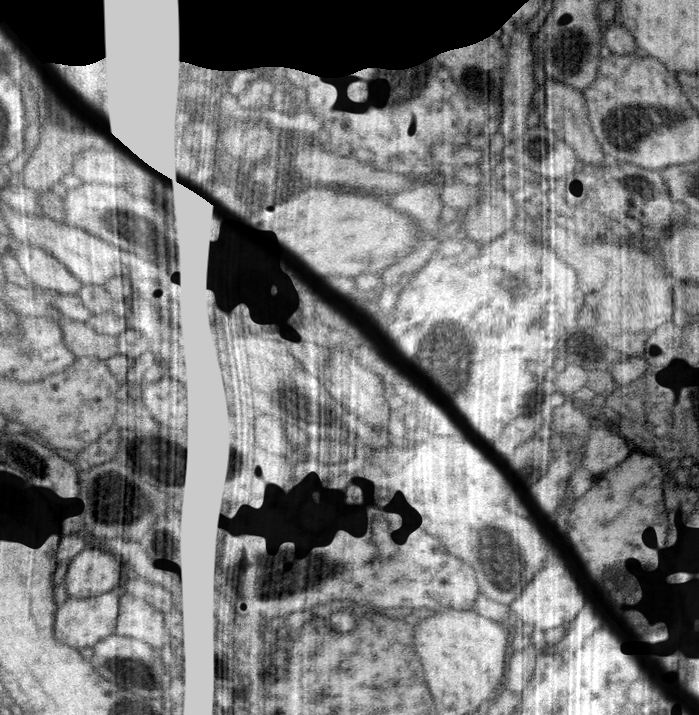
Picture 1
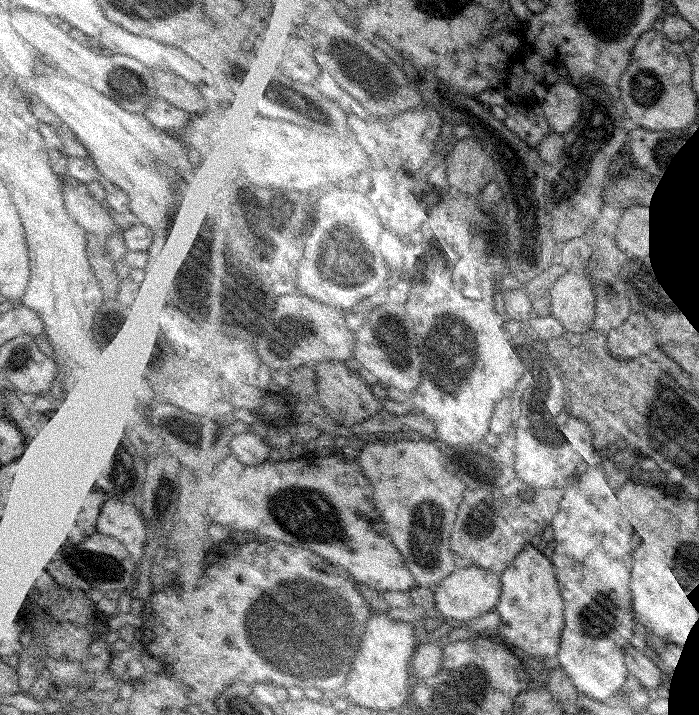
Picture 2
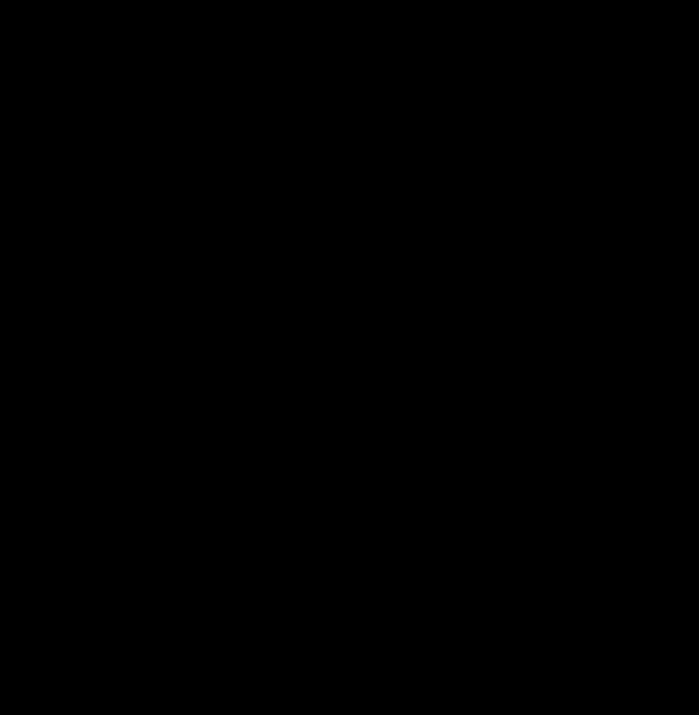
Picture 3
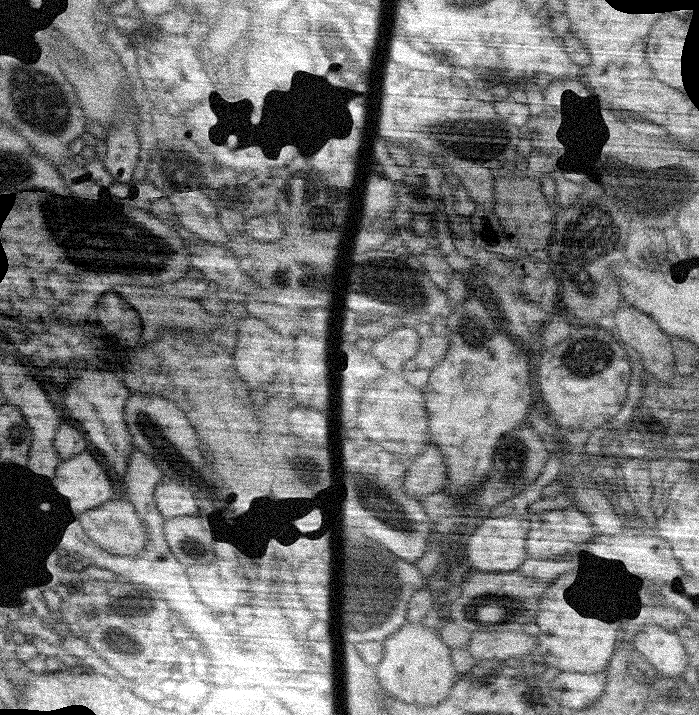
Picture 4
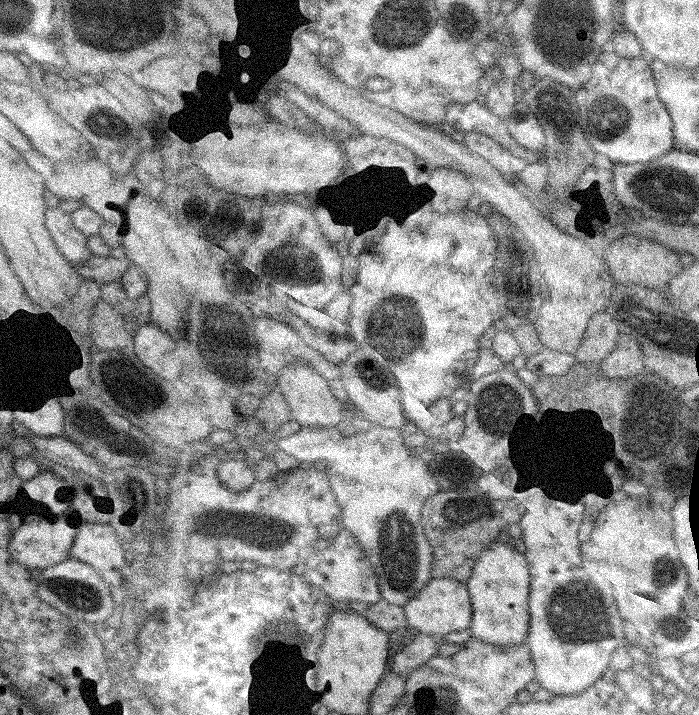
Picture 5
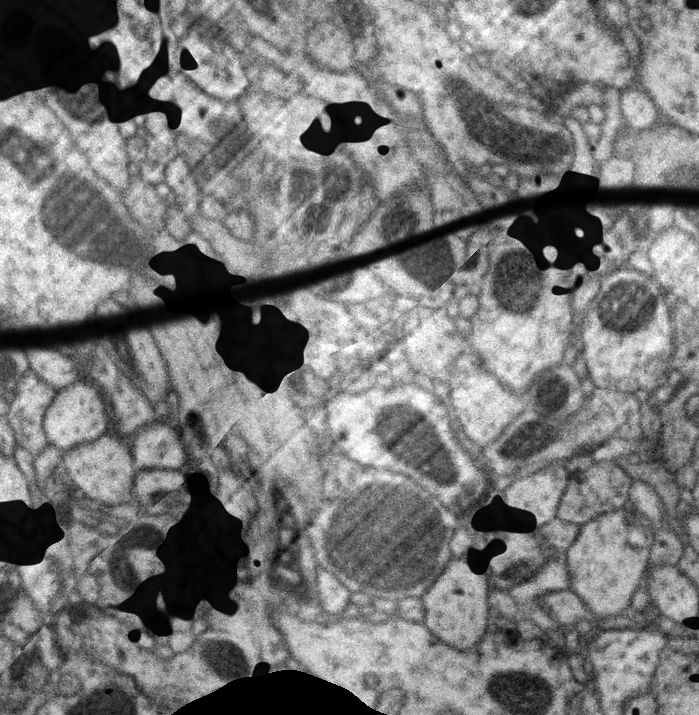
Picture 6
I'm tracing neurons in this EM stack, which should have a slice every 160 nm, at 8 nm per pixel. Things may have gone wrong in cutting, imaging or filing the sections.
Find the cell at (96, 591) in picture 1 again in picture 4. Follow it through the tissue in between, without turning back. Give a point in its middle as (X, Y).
(82, 485)

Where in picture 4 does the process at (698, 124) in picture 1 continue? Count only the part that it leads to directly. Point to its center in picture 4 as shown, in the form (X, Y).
(674, 48)

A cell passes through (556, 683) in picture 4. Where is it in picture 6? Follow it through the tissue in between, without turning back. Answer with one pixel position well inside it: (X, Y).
(625, 661)

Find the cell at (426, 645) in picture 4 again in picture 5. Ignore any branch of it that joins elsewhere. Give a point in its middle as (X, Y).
(353, 661)

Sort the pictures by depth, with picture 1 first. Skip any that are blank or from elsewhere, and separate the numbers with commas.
1, 5, 2, 6, 4

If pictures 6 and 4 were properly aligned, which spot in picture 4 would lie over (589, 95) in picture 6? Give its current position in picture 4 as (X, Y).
(521, 87)

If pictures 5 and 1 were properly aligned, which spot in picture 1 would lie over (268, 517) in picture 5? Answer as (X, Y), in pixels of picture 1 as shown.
(347, 552)

